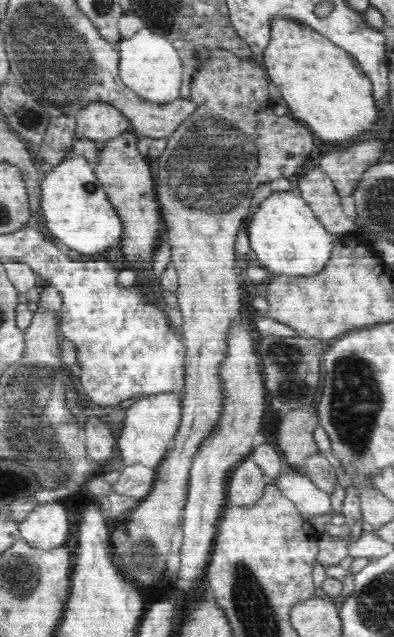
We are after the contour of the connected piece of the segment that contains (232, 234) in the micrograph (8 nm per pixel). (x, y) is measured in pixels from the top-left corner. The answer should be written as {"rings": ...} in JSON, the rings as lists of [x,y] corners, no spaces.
{"rings":[[[215,51],[212,61],[206,62],[193,76],[189,99],[199,108],[187,117],[183,124],[166,139],[165,150],[158,156],[158,175],[155,178],[156,201],[159,203],[163,222],[163,236],[168,239],[171,249],[171,262],[179,276],[176,296],[182,313],[182,338],[186,347],[184,363],[185,386],[182,402],[182,425],[174,436],[175,450],[166,454],[165,460],[156,468],[153,490],[145,497],[145,502],[131,514],[123,528],[117,528],[113,540],[117,570],[128,582],[137,582],[141,590],[149,590],[159,584],[159,578],[167,564],[167,554],[171,544],[179,542],[173,538],[179,528],[181,510],[188,499],[190,466],[203,439],[219,426],[223,410],[223,385],[217,367],[227,354],[227,331],[231,322],[244,319],[241,305],[244,300],[243,282],[239,280],[235,267],[235,241],[241,226],[245,225],[251,213],[251,202],[259,186],[271,181],[289,178],[295,174],[303,160],[313,150],[313,136],[310,129],[290,115],[277,116],[273,113],[274,101],[269,99],[269,76],[264,67],[251,60],[240,60],[231,52]]]}

